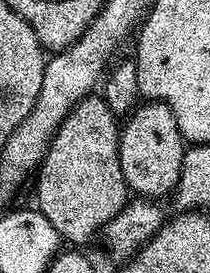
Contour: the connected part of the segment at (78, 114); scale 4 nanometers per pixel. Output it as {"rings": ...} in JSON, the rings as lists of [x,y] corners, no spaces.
{"rings":[[[92,93],[83,99],[70,111],[65,117],[65,121],[57,129],[57,133],[51,138],[49,149],[45,153],[42,163],[37,168],[37,176],[39,175],[39,184],[36,185],[35,191],[39,194],[39,203],[37,203],[38,211],[47,218],[49,225],[53,225],[53,229],[57,229],[60,240],[69,242],[71,245],[79,245],[75,243],[87,243],[95,234],[102,232],[109,221],[113,221],[113,217],[117,217],[117,213],[121,213],[121,209],[128,206],[129,192],[127,190],[127,182],[125,181],[125,173],[121,173],[121,157],[119,156],[119,133],[120,124],[117,122],[117,116],[111,112],[109,105],[103,99],[102,94]]]}

